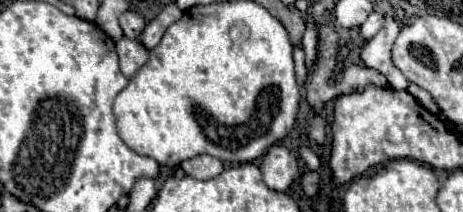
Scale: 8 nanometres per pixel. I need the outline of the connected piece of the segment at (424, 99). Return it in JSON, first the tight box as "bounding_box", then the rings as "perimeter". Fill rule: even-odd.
{"bounding_box":[408,84,440,114],"perimeter":[[[410,84],[410,90],[408,90],[408,92],[410,92],[426,110],[430,110],[432,114],[440,114],[440,112],[438,112],[438,106],[434,104],[434,100],[430,100],[430,94],[428,94],[428,92],[422,92],[422,88],[418,88],[416,84]]]}

